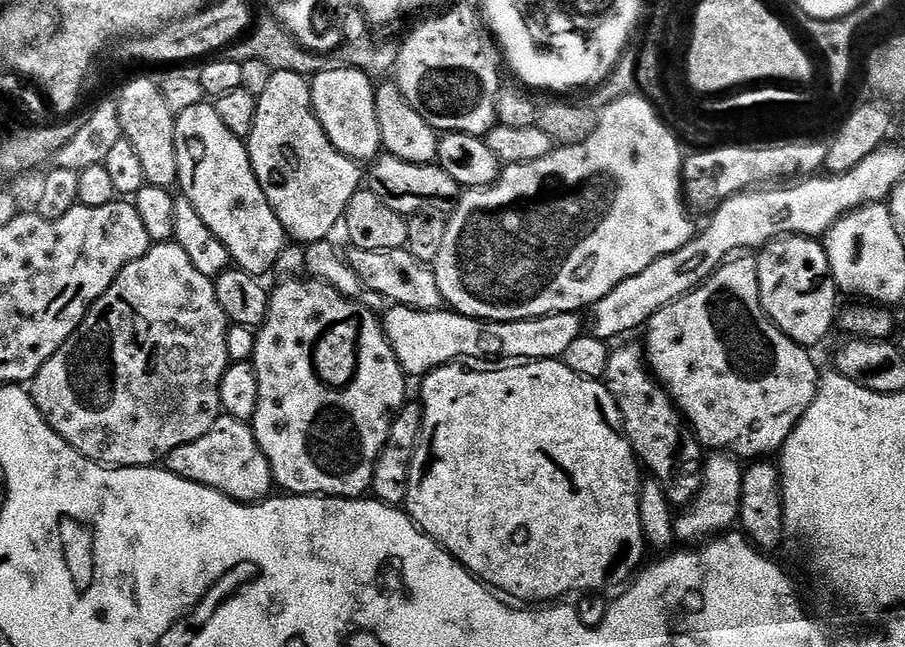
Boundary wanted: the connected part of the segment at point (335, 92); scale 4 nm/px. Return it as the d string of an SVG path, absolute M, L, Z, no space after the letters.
M329 66L311 77L312 113L339 152L357 162L371 162L381 155L384 146L378 128L376 84L362 69L337 67Z

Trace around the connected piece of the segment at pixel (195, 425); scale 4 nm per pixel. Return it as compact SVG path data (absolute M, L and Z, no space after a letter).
M156 242L149 247L148 253L125 266L116 280L93 303L84 321L74 330L74 334L51 356L38 370L38 374L30 382L32 401L44 415L44 421L50 425L74 450L78 450L86 458L96 460L114 468L146 468L167 461L169 454L178 450L178 446L186 446L186 442L194 442L214 426L214 422L222 415L220 405L220 383L230 361L227 352L227 334L230 327L228 315L218 306L218 294L213 277L202 274L186 250L174 242Z

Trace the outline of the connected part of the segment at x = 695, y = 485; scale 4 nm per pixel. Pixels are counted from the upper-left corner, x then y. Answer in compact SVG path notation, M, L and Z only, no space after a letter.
M624 344L621 348L613 347L609 351L606 374L602 377L602 380L603 383L607 384L614 402L622 414L624 433L630 442L632 453L638 458L639 463L647 471L648 468L652 471L649 472L651 479L660 484L672 506L678 506L678 504L691 505L694 497L700 492L700 487L704 484L706 452L700 441L696 439L695 432L688 427L684 417L680 415L680 410L670 398L668 391L652 375L645 349L641 345L639 348L636 344Z

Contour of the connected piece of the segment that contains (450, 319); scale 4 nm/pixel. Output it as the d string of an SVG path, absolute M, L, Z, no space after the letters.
M393 304L387 309L388 313L383 313L382 323L384 325L384 333L386 338L390 342L390 346L394 350L394 354L398 358L398 362L402 366L402 370L409 377L417 376L417 378L423 378L432 371L433 368L441 368L444 364L455 364L460 361L464 362L480 362L476 360L492 360L488 362L527 362L529 360L559 360L566 354L566 349L572 345L574 338L578 338L585 331L586 324L582 319L579 312L555 312L549 316L539 316L538 318L530 318L529 320L515 320L514 322L498 322L497 320L479 320L478 318L470 318L469 316L463 316L457 312L451 310L437 310L431 312L430 310L414 310L413 308L407 308L401 304Z

